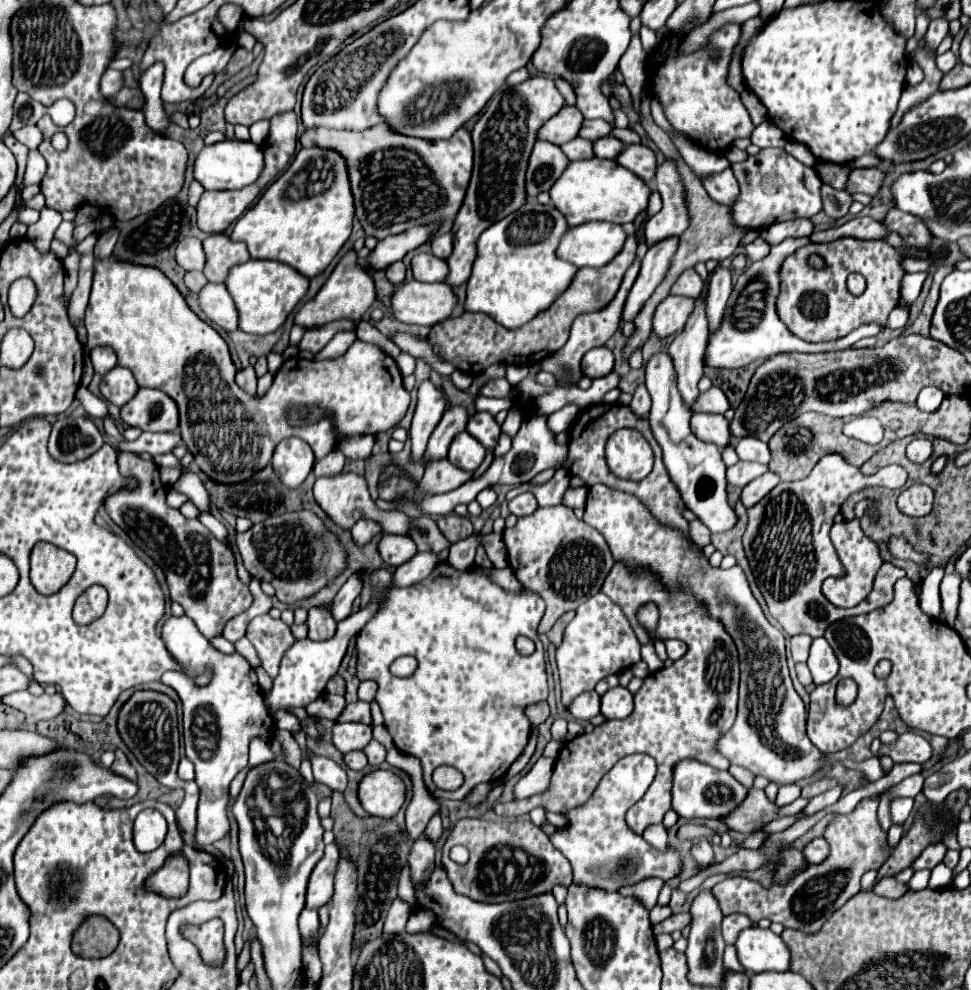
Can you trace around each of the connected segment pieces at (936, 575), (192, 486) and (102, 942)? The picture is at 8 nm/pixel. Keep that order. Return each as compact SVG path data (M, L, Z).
M934 568L922 579L922 593L920 593L920 607L930 617L938 617L941 611L941 601L938 597L940 585L945 572L944 569Z
M186 469L186 471L180 475L180 479L172 485L172 489L178 491L178 493L184 493L188 499L192 499L192 503L194 503L198 509L208 511L210 499L208 499L208 493L206 493L206 489L204 489L204 485L202 485L202 481L200 481L200 477L198 477L196 473L192 473L192 471Z
M90 917L74 935L72 949L80 957L106 957L118 945L118 929L104 917Z

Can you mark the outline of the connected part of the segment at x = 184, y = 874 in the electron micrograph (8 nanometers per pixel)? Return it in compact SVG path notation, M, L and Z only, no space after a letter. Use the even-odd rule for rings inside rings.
M170 857L162 869L158 869L148 879L148 889L168 895L170 898L182 897L189 885L189 869L182 857Z

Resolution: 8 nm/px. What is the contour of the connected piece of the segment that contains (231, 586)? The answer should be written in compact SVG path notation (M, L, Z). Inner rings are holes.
M118 453L118 467L122 475L136 477L140 487L134 491L118 491L106 499L108 515L164 569L170 597L184 607L198 631L208 639L222 635L226 621L252 605L248 587L236 577L232 551L198 519L186 519L178 509L172 509L166 503L168 487L160 483L158 465L154 461L144 461L136 453Z

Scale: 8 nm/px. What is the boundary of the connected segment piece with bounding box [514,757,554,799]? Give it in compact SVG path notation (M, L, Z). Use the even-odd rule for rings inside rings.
M540 757L536 761L536 765L528 771L528 775L524 775L518 781L518 785L514 787L516 799L526 799L526 797L532 797L536 793L546 791L548 783L550 783L550 777L552 777L552 769L554 769L554 759Z

